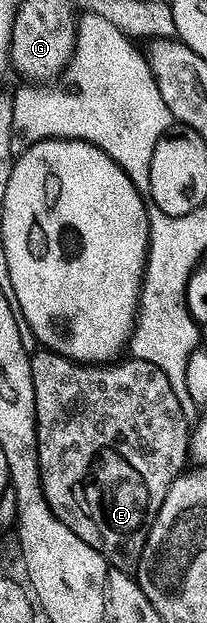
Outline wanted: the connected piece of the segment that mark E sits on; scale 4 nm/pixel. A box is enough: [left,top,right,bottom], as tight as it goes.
[31,349,190,572]

